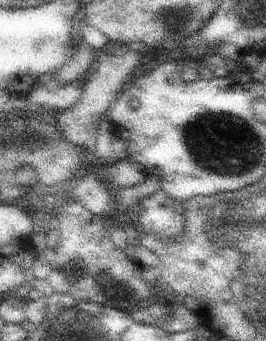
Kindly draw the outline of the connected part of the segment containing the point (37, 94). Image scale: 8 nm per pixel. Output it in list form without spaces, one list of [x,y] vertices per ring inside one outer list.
[[[68,83],[67,85],[60,85],[57,89],[48,90],[46,86],[37,84],[28,99],[44,105],[46,109],[54,109],[54,111],[64,112],[66,109],[72,108],[83,97],[84,88],[81,83]]]

